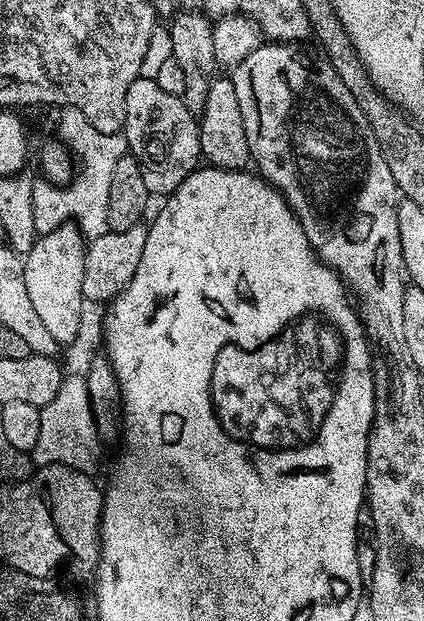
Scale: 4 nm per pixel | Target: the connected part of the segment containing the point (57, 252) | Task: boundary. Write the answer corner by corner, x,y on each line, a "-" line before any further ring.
71,221
52,229
52,233
38,235
23,256
24,285
27,286
28,298
31,299
40,321
44,321
48,333
52,333
52,337
56,337
60,345
72,342
82,327
82,290
87,242
77,223

